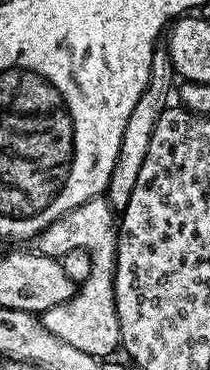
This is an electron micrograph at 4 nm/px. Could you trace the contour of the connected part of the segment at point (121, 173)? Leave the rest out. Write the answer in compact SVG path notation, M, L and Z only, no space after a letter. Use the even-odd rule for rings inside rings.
M156 46L153 53L153 65L149 69L149 77L151 80L147 82L145 93L141 93L141 97L137 97L137 105L133 105L133 113L129 113L129 121L125 121L125 133L121 137L121 149L117 153L117 161L113 165L112 176L109 177L109 183L105 192L105 198L115 209L121 209L129 201L133 189L137 186L137 177L141 173L141 164L145 162L145 152L149 149L149 141L153 138L153 128L157 126L157 117L161 117L161 113L169 105L170 97L173 95L173 87L171 91L171 82L176 82L175 66L169 57L166 46Z

